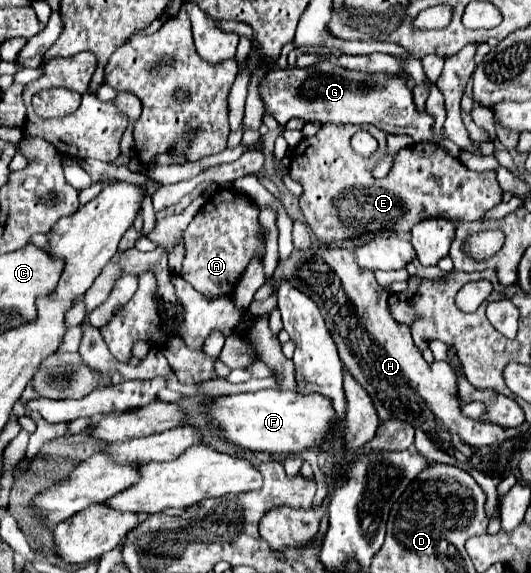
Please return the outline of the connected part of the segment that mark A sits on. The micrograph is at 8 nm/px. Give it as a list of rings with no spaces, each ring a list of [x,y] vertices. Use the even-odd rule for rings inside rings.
[[[219,190],[213,194],[183,232],[185,260],[179,274],[205,296],[231,294],[249,258],[259,248],[259,242],[255,240],[257,216],[259,210],[255,208],[255,202],[247,200],[247,196],[235,190]]]

